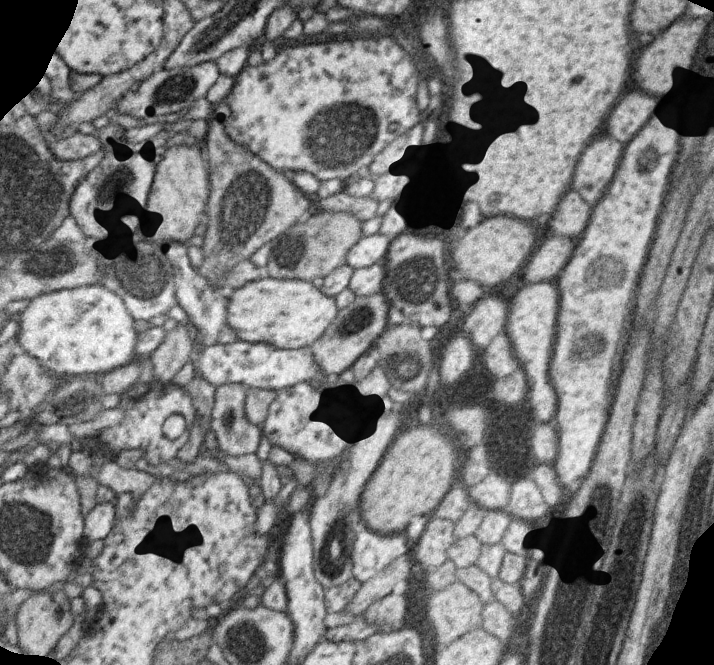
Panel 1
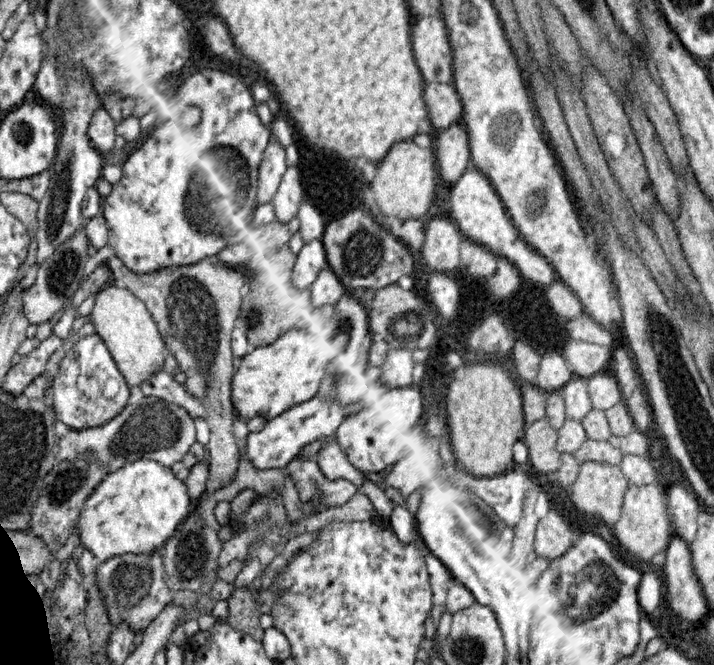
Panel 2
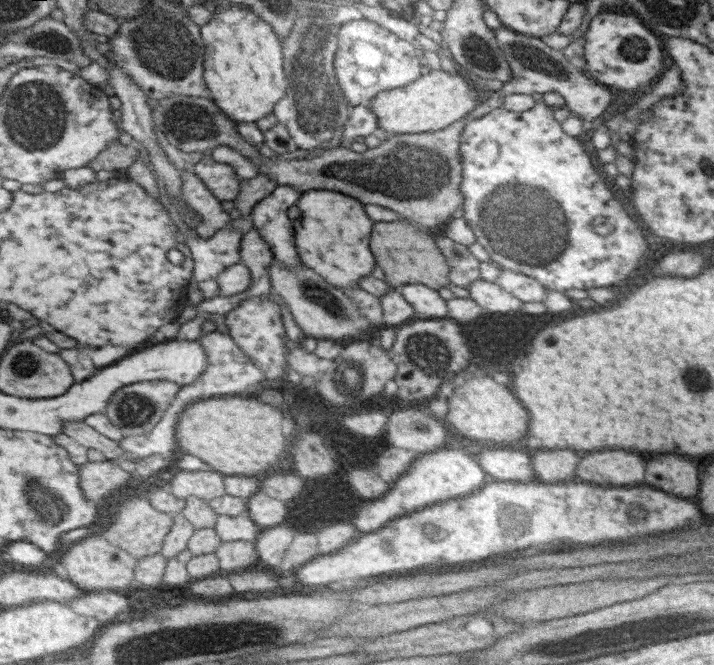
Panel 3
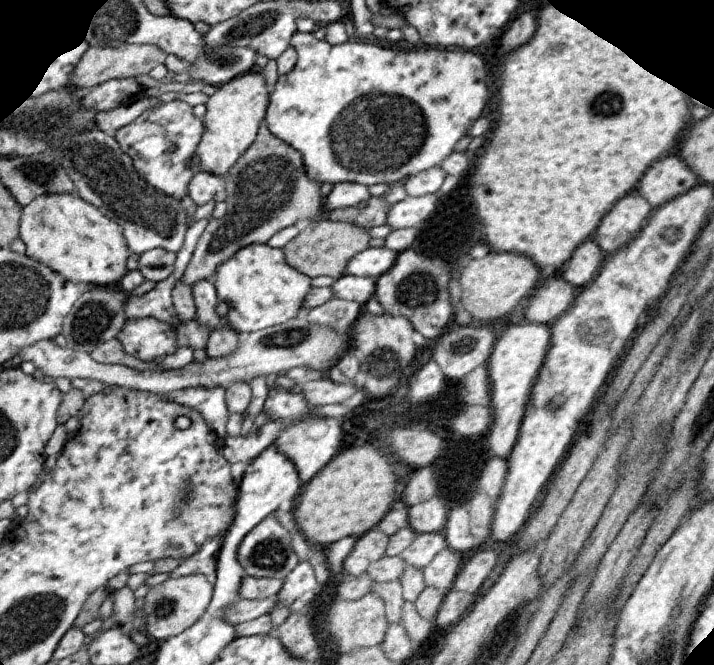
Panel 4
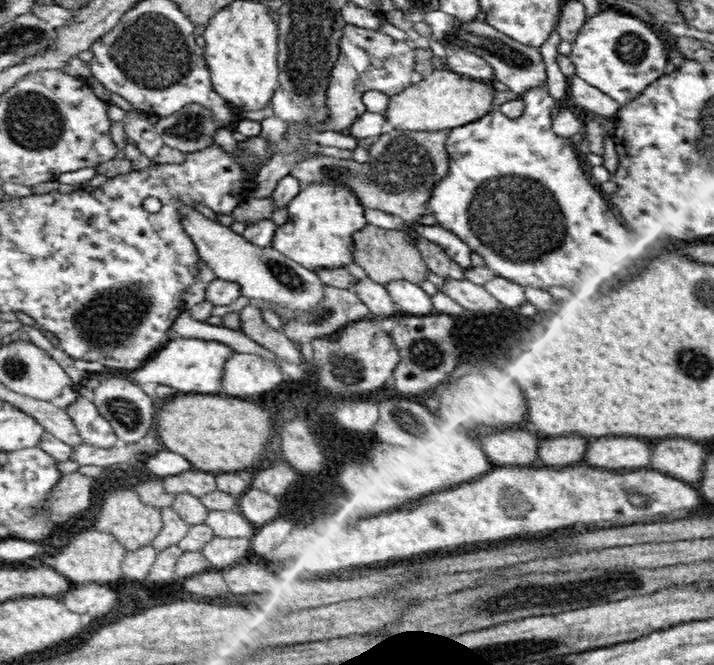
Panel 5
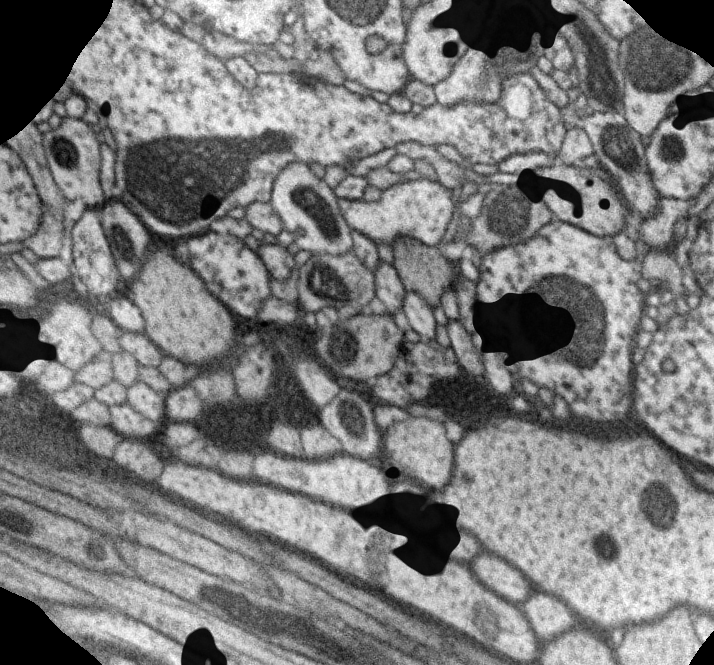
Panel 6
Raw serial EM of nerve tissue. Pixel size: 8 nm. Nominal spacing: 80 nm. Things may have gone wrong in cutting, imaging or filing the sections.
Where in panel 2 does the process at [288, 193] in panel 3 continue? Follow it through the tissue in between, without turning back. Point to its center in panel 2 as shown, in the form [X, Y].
[279, 439]

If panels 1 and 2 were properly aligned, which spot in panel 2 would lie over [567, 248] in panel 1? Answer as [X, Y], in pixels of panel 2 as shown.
[465, 130]

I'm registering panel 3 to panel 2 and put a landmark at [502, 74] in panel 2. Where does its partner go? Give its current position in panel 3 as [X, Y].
[570, 535]

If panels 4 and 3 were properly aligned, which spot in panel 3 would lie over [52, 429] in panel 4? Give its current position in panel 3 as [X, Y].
[86, 163]

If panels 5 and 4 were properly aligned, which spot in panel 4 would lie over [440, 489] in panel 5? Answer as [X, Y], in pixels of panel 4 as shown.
[531, 377]

